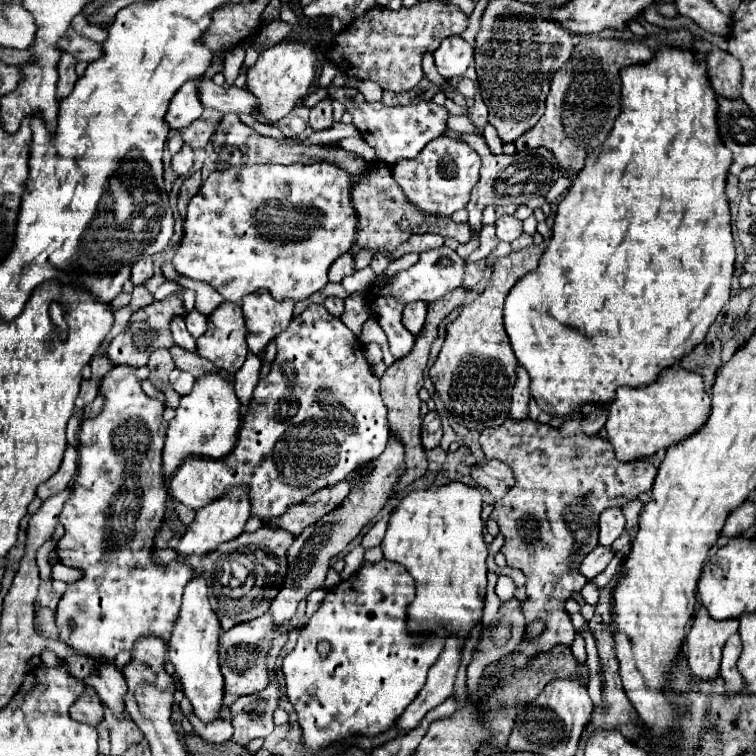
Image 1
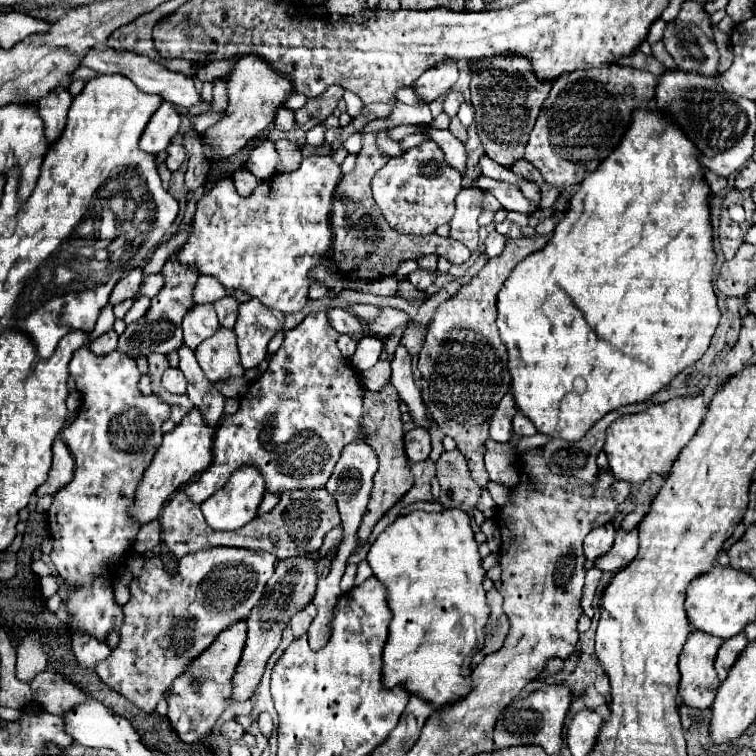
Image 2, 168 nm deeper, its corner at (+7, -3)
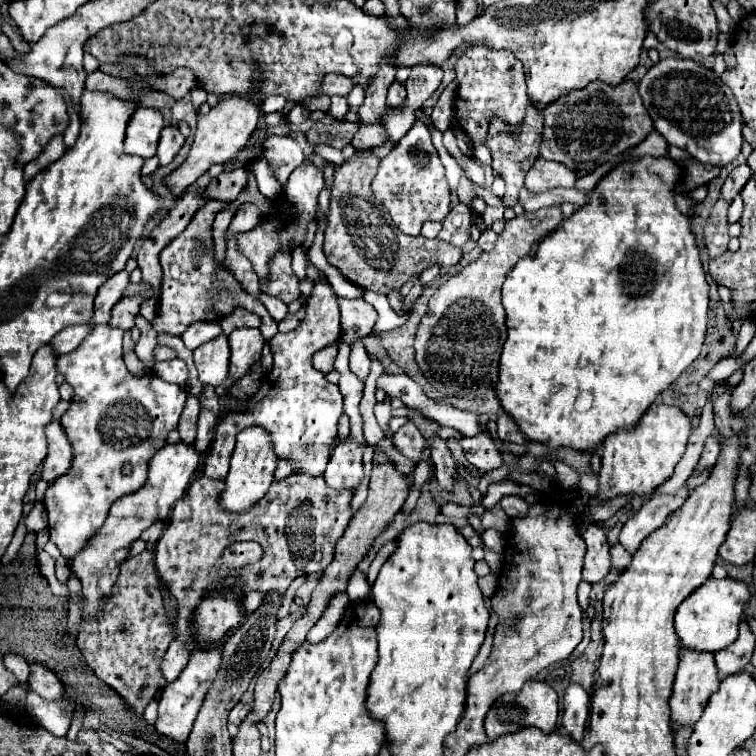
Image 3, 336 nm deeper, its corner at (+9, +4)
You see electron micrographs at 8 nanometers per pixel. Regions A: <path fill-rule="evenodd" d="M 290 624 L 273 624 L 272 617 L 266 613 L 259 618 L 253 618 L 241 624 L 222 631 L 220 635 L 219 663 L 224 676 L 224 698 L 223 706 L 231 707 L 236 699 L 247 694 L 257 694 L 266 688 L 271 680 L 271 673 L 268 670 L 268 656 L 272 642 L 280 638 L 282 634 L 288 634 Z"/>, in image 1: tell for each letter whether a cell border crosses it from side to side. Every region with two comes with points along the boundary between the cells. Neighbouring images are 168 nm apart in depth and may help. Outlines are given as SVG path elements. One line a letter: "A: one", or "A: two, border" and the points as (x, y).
A: one

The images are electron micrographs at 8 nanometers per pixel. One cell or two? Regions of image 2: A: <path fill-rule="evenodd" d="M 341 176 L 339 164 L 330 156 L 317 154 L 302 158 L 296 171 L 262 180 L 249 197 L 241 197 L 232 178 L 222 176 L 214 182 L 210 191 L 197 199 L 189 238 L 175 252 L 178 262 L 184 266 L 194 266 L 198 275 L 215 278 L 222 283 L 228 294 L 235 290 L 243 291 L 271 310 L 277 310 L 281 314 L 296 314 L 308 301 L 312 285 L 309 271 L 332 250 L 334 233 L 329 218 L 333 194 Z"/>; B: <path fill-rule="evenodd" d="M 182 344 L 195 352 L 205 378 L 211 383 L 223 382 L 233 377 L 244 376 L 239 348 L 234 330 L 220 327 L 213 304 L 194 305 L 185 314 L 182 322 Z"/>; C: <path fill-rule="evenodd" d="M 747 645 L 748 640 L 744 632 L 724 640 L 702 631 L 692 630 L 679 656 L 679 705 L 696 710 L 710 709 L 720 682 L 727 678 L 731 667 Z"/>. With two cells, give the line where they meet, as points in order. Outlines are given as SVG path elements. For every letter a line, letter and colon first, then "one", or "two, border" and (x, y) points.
A: one
B: two, border (220, 328), (205, 338), (194, 349), (195, 351)
C: two, border (724, 640), (716, 652), (713, 662), (716, 675), (720, 681)

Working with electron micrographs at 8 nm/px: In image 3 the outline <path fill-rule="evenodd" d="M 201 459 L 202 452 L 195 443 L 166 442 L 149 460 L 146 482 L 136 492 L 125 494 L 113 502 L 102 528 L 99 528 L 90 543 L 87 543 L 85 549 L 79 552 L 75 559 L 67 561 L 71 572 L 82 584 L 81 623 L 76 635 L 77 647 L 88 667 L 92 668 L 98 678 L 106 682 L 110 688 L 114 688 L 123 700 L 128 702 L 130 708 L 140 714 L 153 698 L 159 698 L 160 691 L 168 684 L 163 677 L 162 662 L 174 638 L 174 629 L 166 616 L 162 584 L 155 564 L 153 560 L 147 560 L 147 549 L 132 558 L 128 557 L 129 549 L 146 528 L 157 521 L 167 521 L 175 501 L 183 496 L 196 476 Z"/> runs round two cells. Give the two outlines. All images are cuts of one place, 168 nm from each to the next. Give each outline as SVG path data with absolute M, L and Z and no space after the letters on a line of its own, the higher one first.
M180 441L170 444L166 442L159 448L148 462L148 475L146 482L136 492L125 494L111 505L107 519L102 528L93 535L90 543L75 559L68 560L71 572L81 581L82 609L81 622L95 622L102 619L104 606L113 593L122 562L128 557L130 545L157 521L167 521L170 510L175 501L183 496L188 485L196 476L202 452L195 443L188 444Z
M147 549L138 556L127 557L121 564L113 593L104 606L102 619L81 622L76 635L77 647L88 667L140 714L153 698L159 698L160 691L168 684L163 677L162 662L174 638L174 629L166 616L161 585L153 560L147 560Z

